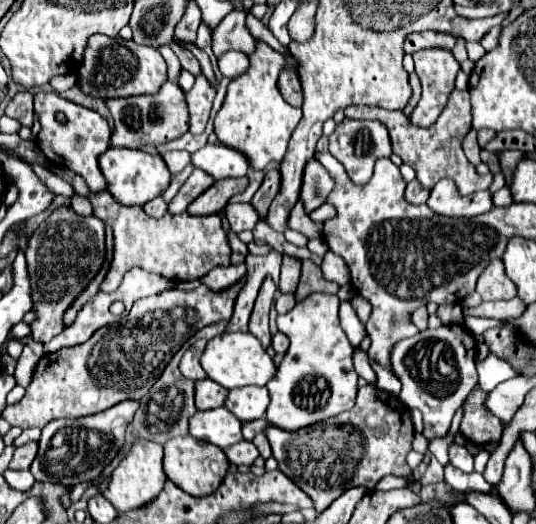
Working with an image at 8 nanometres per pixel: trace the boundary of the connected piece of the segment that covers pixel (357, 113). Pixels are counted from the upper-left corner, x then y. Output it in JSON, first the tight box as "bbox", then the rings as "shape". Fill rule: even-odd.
{"bbox":[345,91,491,195],"shape":[[[453,91],[443,113],[431,127],[415,127],[403,111],[387,111],[381,107],[367,107],[367,105],[351,105],[345,109],[345,117],[349,119],[371,119],[379,121],[387,127],[391,143],[393,143],[393,153],[397,153],[403,163],[415,169],[419,183],[431,191],[435,183],[443,177],[449,177],[455,181],[457,189],[461,195],[471,195],[475,191],[483,191],[491,185],[491,173],[489,175],[477,175],[475,167],[467,161],[461,141],[471,129],[471,101],[469,101],[469,91]]]}

